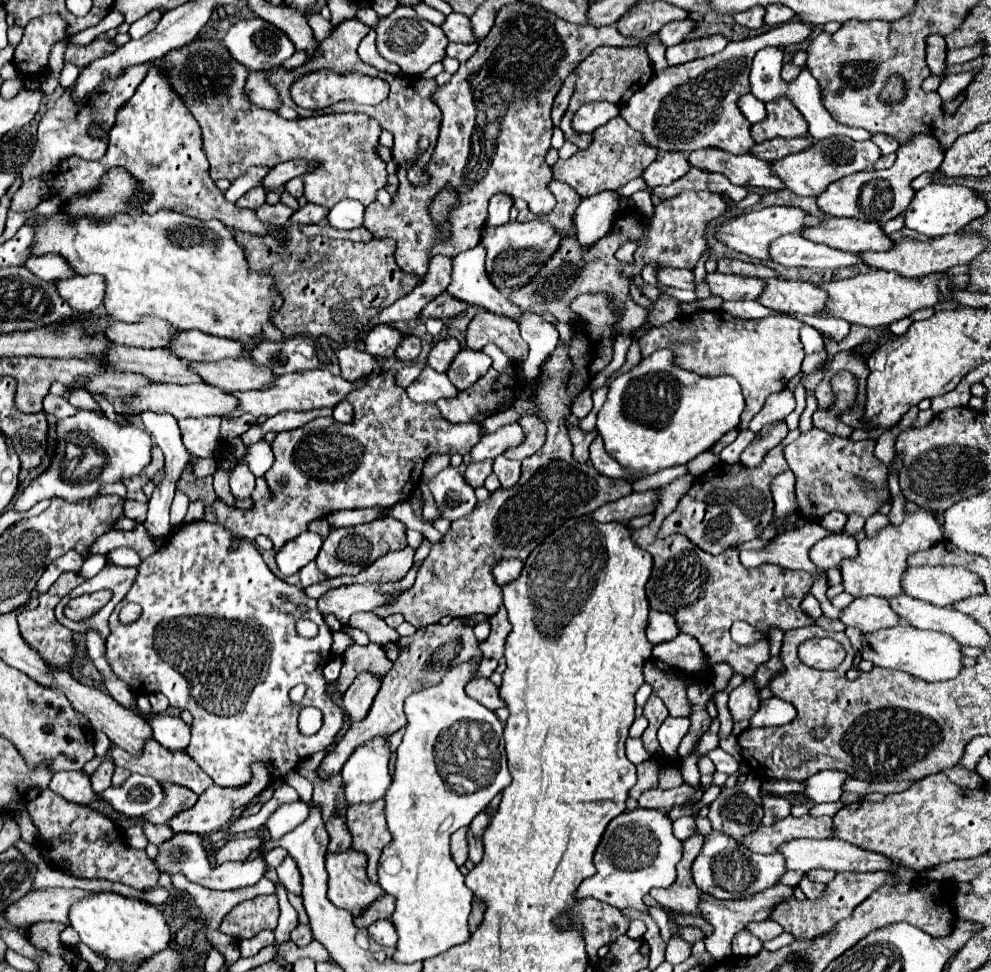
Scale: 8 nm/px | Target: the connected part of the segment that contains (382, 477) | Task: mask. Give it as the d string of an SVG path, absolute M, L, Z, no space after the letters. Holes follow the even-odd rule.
M393 372L373 374L373 380L365 388L351 392L347 400L354 409L353 424L339 424L331 418L317 418L303 428L279 432L275 438L275 462L267 470L267 484L273 490L273 502L255 502L253 510L243 511L230 507L220 498L205 508L205 520L221 522L231 528L237 538L253 540L263 534L279 550L289 538L307 530L307 524L317 518L325 518L335 510L369 508L369 506L395 506L407 502L421 482L421 468L431 454L467 454L481 440L479 424L451 424L437 412L435 404L417 404L409 400L407 392L395 386ZM281 478L289 478L289 484L281 484Z

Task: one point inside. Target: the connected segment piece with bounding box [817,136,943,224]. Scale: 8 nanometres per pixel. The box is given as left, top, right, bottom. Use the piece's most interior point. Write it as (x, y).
(879, 195)

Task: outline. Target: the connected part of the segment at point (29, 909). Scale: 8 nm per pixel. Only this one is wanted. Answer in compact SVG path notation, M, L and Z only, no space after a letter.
M47 888L47 890L31 890L17 904L11 904L5 912L5 918L15 926L35 924L35 922L61 922L69 924L69 910L75 902L91 896L87 890L63 890L63 888Z

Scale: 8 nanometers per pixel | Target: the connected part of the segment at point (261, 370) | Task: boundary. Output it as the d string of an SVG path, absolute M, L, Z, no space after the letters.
M249 356L239 360L221 360L213 364L189 364L207 384L225 388L227 392L237 390L265 390L273 384L275 374L269 366L257 366Z

